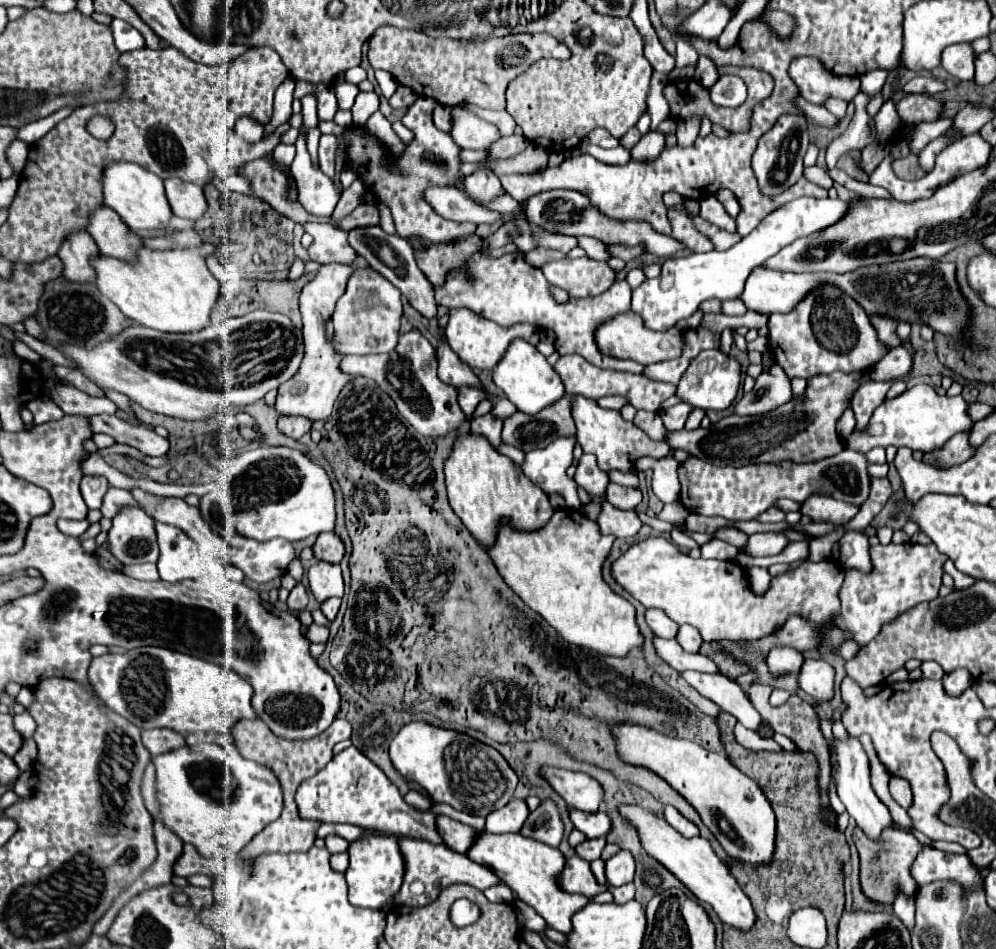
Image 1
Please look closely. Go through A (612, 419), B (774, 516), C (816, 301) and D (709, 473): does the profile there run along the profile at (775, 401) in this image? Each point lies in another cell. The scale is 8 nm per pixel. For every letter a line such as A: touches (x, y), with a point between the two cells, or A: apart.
A: apart
B: apart
C: touches (783, 370)
D: apart

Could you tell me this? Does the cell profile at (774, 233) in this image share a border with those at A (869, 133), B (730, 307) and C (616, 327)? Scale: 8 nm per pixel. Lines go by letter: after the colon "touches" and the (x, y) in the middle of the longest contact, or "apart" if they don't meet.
A: apart
B: touches (730, 299)
C: touches (649, 327)

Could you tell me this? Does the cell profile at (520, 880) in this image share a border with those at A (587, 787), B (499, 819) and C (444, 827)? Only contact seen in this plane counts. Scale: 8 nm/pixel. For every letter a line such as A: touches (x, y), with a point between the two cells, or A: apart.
A: apart
B: touches (501, 833)
C: touches (473, 842)

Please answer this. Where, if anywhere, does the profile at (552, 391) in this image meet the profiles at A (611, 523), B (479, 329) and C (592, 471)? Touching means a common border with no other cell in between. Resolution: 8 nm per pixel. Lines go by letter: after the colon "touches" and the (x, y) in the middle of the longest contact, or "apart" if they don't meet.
A: apart
B: touches (509, 346)
C: apart

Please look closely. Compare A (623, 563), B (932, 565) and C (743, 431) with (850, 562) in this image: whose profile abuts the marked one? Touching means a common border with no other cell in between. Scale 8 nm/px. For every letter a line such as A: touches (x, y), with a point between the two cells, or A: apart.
A: touches (840, 564)
B: touches (860, 570)
C: apart

